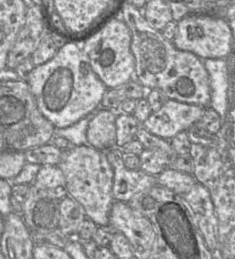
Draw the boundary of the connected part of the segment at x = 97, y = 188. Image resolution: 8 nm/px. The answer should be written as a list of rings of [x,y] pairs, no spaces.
[[[90,145],[71,146],[63,150],[58,168],[65,176],[68,196],[82,205],[86,217],[99,227],[109,226],[109,214],[115,201],[112,195],[114,172],[105,151]]]

